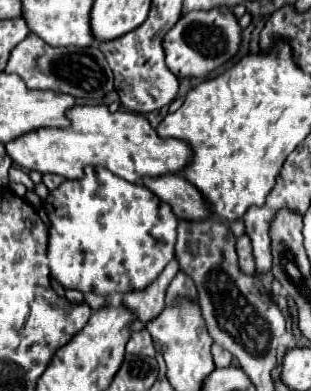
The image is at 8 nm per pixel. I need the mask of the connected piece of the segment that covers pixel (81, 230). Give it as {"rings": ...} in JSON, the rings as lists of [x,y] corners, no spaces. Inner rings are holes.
{"rings":[[[86,166],[82,180],[66,180],[62,186],[52,190],[44,200],[44,208],[52,222],[48,236],[50,274],[64,288],[78,288],[80,292],[90,290],[100,296],[112,296],[114,292],[124,294],[126,290],[148,286],[174,258],[178,218],[170,206],[146,186],[126,182],[102,166]]]}

